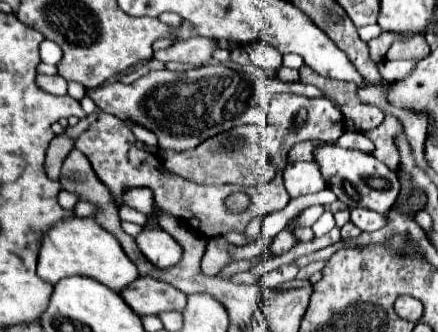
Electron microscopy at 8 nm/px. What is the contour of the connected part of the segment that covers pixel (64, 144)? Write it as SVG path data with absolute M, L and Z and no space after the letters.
M57 136L53 138L53 142L47 148L47 156L45 156L45 174L51 180L59 180L59 170L61 164L65 160L65 156L69 154L69 150L73 148L73 140L69 140L67 136Z

